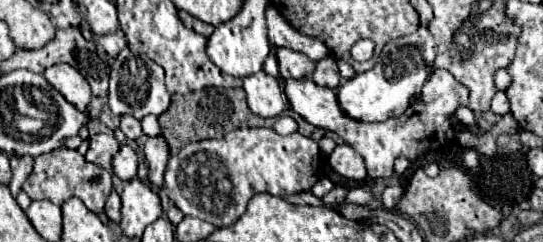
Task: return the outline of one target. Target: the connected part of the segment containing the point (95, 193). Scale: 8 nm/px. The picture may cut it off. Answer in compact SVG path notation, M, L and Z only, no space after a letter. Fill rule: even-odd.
M57 148L37 156L35 168L23 184L23 190L31 200L51 200L53 204L61 206L71 196L77 196L87 208L97 210L97 214L103 212L111 188L113 188L111 174L105 168L85 162L85 158L77 150L65 150L65 148Z

